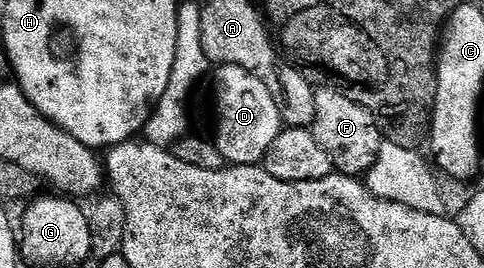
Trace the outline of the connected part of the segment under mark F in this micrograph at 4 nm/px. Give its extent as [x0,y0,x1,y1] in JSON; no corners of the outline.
[311,86,383,177]

